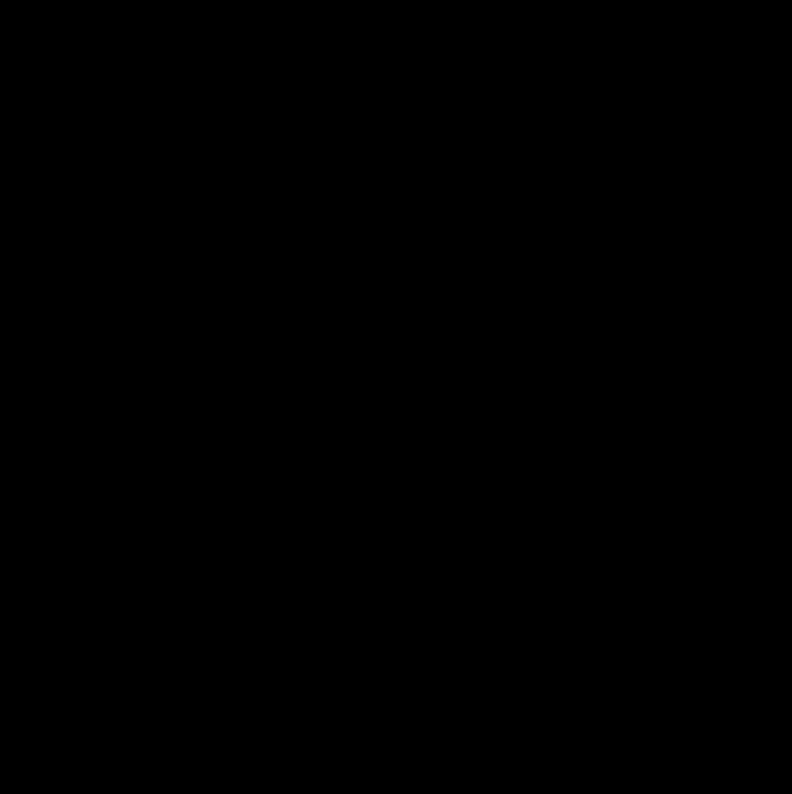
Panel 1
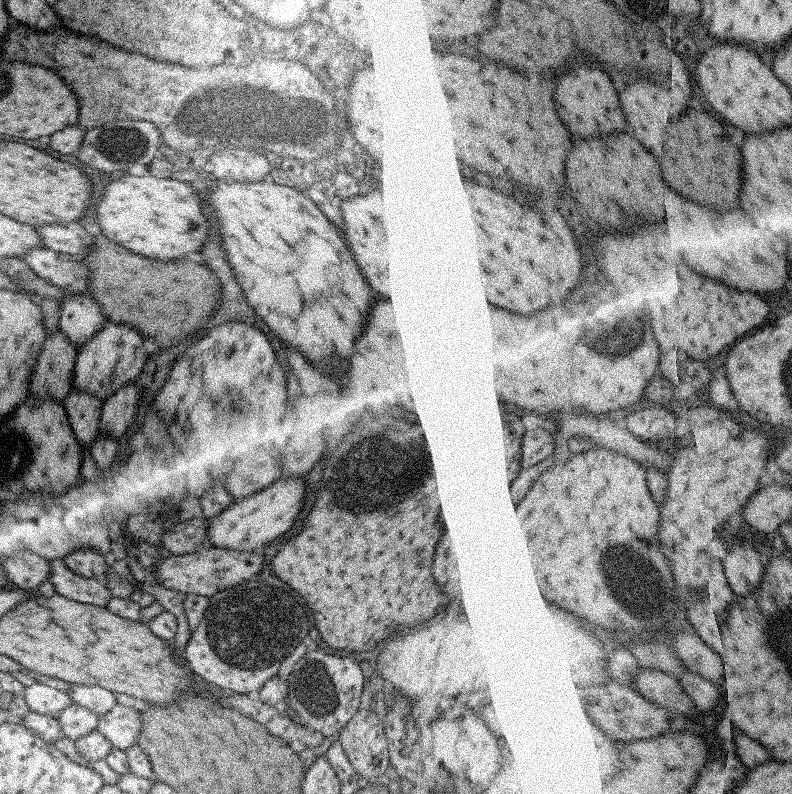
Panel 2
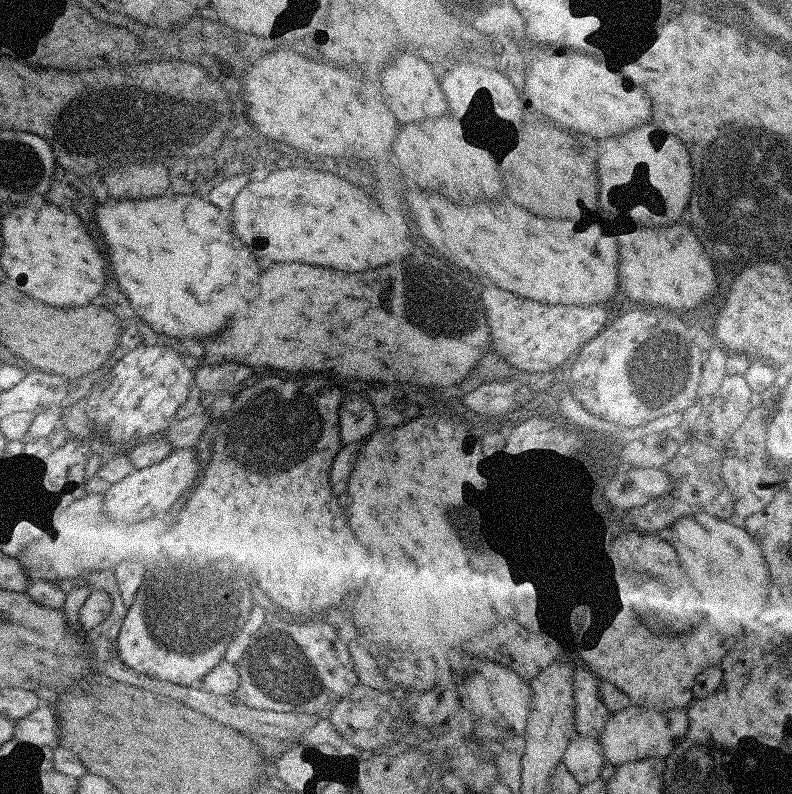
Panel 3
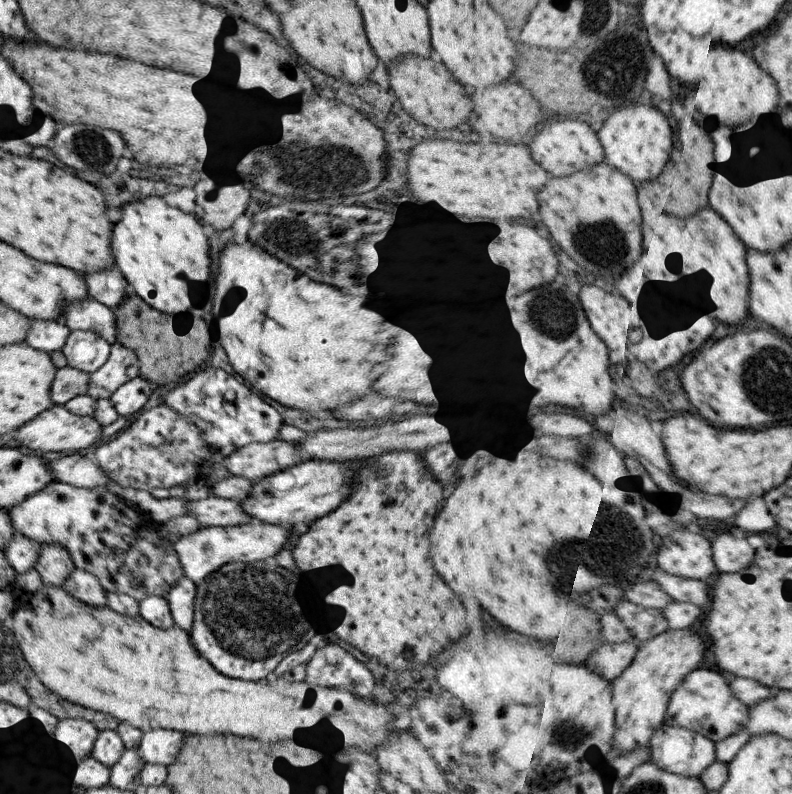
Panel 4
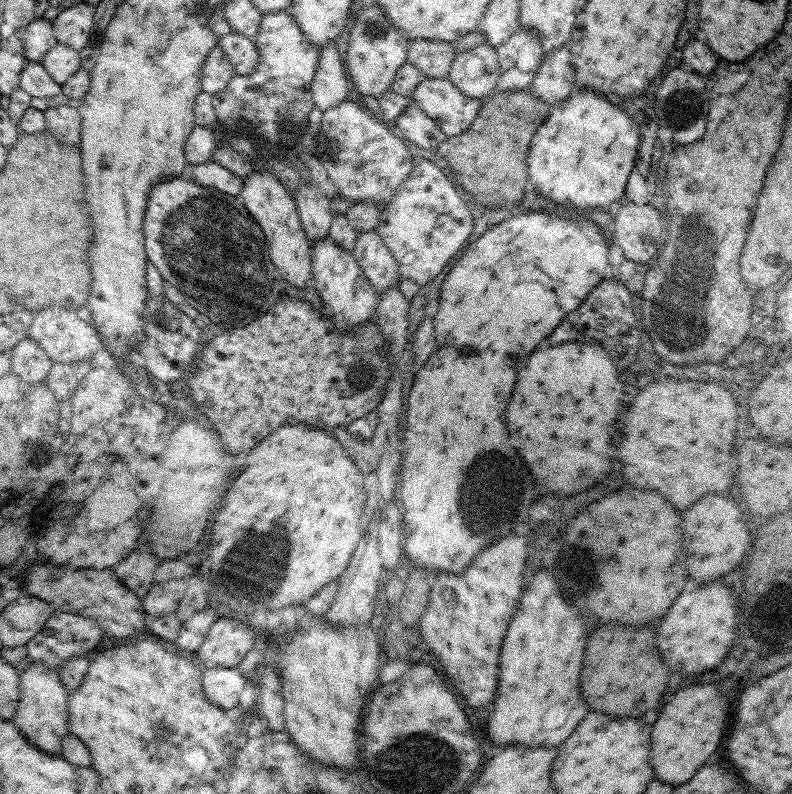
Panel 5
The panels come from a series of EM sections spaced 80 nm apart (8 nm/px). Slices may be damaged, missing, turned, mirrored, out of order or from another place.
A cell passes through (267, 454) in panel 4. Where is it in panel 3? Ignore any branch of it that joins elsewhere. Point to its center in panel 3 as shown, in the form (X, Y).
(144, 455)

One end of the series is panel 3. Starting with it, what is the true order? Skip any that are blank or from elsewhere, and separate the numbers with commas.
3, 2, 5, 4

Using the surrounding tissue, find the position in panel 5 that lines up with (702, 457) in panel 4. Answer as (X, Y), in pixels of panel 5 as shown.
(330, 684)

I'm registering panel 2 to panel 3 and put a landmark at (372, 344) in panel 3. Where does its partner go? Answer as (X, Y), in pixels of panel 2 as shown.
(552, 372)

